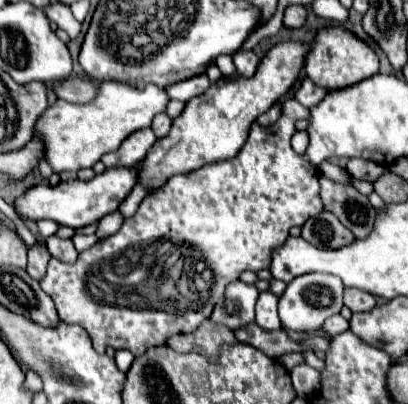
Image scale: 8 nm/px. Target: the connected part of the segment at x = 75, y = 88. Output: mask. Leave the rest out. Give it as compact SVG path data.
M67 78L55 84L55 94L61 100L85 104L85 102L91 102L93 96L97 94L97 84L81 78Z

